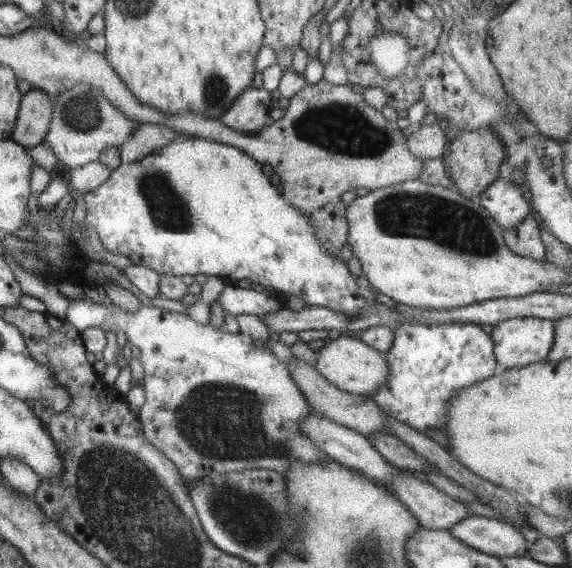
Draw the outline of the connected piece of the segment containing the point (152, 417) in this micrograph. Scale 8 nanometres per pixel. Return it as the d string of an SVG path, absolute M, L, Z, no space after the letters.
M84 293L80 298L69 299L69 302L71 303L67 305L65 320L73 328L76 328L77 332L80 333L87 327L97 327L114 333L115 330L121 330L125 334L125 338L129 341L129 344L139 349L143 368L142 389L144 390L144 404L139 408L136 418L142 426L142 434L146 441L150 442L155 449L163 453L165 458L172 462L184 484L189 483L189 481L198 480L198 478L206 476L209 472L227 473L262 468L283 474L290 468L292 462L309 462L311 464L311 462L327 462L331 460L331 457L327 456L307 436L304 436L299 431L298 423L313 415L310 412L305 397L301 395L301 391L297 389L297 385L295 385L293 379L291 379L291 375L287 372L287 367L285 364L279 362L273 353L257 349L252 344L244 344L239 334L233 334L224 329L217 329L211 324L202 325L196 323L183 313L142 304L135 312L125 313L117 305L113 305L111 309L107 309L105 305L94 302L85 296Z

